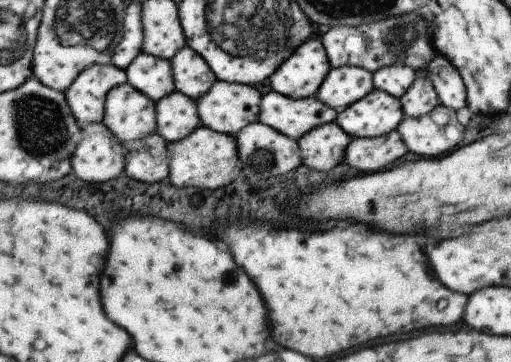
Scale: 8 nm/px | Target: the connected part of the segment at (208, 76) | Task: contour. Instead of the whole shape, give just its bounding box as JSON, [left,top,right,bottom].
[170,45,217,101]

